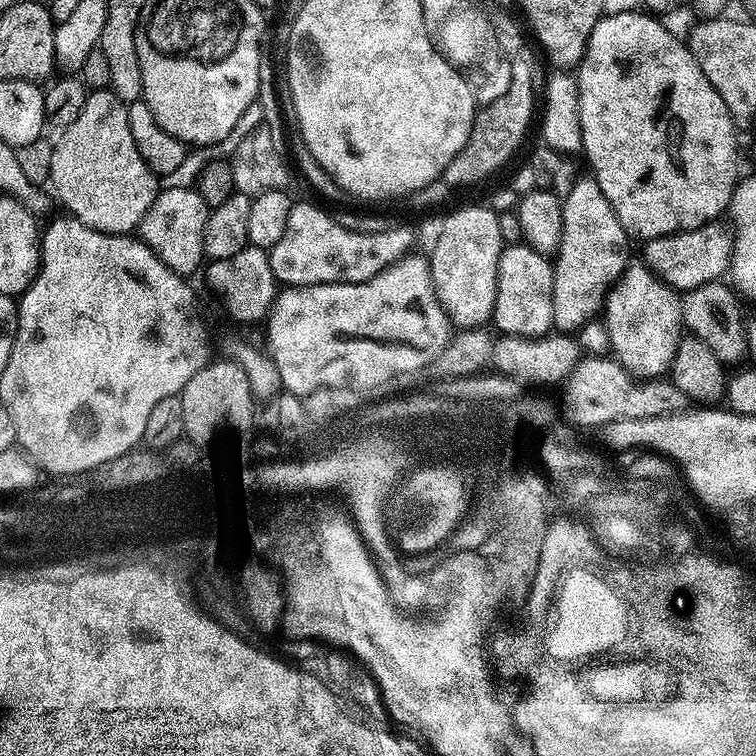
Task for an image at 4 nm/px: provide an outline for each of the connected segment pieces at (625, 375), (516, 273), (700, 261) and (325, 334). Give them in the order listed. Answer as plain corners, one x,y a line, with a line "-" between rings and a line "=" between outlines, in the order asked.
592,356
581,359
572,371
572,420
576,424
604,424
630,418
654,418
662,414
683,412
690,400
668,378
637,378
615,358
=
523,242
505,246
498,258
496,297
491,323
506,336
546,336
554,328
553,261
=
713,222
703,224
694,230
675,232
669,236
659,236
643,245
643,261
668,285
683,294
691,288
710,284
721,279
720,276
732,267
732,244
734,232
727,223
=
409,254
361,284
319,284
285,287
266,318
267,355
276,363
283,389
301,398
319,387
380,388
395,376
416,372
443,357
454,335
454,325
438,302
429,257

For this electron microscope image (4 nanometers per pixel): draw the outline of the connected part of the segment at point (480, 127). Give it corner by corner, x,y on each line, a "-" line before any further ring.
522,80
512,85
508,96
496,101
491,107
483,105
477,111
466,146
446,166
442,179
449,186
456,184
476,184
487,176
492,176
516,151
528,132
528,123
532,120
532,107
538,104
538,88

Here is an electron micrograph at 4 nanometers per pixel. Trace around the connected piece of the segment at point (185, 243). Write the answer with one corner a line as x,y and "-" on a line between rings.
195,187
166,188
157,191
150,210
146,210
142,221
142,239
150,250
170,270
179,276
191,277
191,272
205,263
204,231
208,221
209,206

